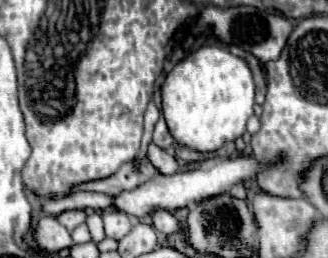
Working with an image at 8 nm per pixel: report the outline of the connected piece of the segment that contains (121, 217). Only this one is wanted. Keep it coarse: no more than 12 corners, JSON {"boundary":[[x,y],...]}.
{"boundary":[[103,210],[107,236],[121,240],[133,226],[125,212]]}

